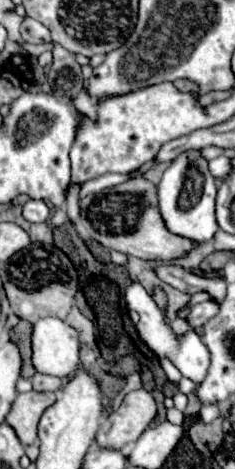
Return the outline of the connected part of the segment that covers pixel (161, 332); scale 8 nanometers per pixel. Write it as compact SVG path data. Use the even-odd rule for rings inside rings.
M133 283L131 287L127 287L127 293L125 293L125 301L129 305L129 309L137 311L139 313L139 323L137 323L137 331L141 335L141 339L149 345L149 349L157 355L157 357L167 357L179 371L183 377L195 381L195 383L201 383L207 375L207 369L209 369L209 351L205 347L205 343L201 341L201 337L189 329L185 335L177 337L171 329L171 325L165 321L161 309L157 307L157 303L147 295L147 291L141 287L141 283Z

